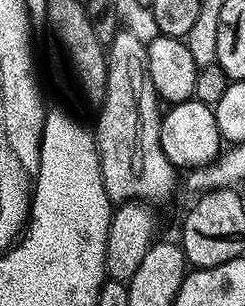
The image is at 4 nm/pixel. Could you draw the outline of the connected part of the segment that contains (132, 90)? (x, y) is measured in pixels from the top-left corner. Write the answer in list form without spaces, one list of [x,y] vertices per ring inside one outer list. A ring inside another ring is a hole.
[[[121,28],[112,35],[112,42],[107,46],[107,88],[105,100],[100,103],[101,115],[95,125],[95,137],[97,139],[97,151],[101,157],[101,171],[103,172],[103,184],[107,188],[109,201],[114,204],[138,202],[153,204],[169,198],[179,186],[178,171],[164,155],[160,144],[160,126],[162,116],[157,111],[156,100],[158,98],[155,88],[149,79],[149,65],[147,64],[146,43],[139,41],[134,33]]]

